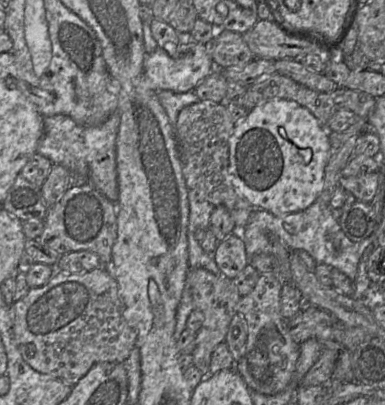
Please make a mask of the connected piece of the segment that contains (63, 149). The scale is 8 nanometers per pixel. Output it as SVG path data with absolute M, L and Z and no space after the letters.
M116 111L103 123L95 126L82 126L71 117L57 114L43 117L43 135L37 147L38 154L52 163L62 165L69 172L87 175L89 183L107 199L116 203L119 197L116 169L116 138L120 124L120 115Z

